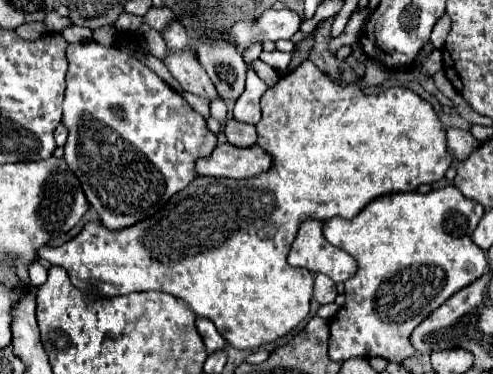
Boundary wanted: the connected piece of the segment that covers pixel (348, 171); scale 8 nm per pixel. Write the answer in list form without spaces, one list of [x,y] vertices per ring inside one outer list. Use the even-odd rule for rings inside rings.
[[[309,59],[263,93],[261,111],[263,117],[257,123],[259,145],[275,157],[275,167],[267,173],[249,179],[197,177],[151,219],[121,231],[87,223],[77,237],[59,247],[45,245],[37,251],[37,257],[63,267],[79,289],[97,287],[101,295],[109,297],[153,289],[185,299],[195,315],[211,319],[235,349],[257,349],[277,341],[309,315],[313,297],[313,273],[287,267],[287,255],[299,225],[305,219],[327,221],[335,215],[353,219],[377,197],[409,193],[421,183],[441,181],[455,157],[447,149],[445,129],[429,101],[405,87],[391,87],[379,95],[365,95],[357,85],[339,87]]]

